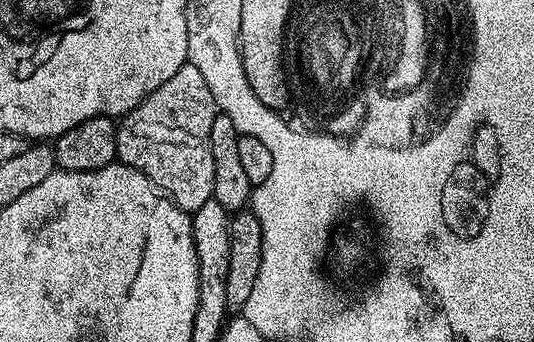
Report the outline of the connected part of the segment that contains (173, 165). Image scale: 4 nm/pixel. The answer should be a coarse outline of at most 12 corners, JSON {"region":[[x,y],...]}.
{"region":[[184,65],[117,123],[117,161],[182,210],[214,197],[219,108]]}

